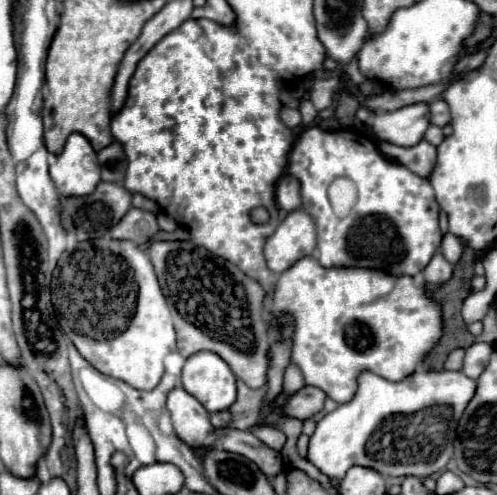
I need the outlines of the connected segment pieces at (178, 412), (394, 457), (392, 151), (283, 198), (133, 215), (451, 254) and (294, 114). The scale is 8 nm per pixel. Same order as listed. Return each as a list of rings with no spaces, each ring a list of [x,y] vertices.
[[[175,387],[167,397],[167,411],[177,437],[191,449],[203,447],[205,437],[209,437],[213,431],[205,407],[183,387]]]
[[[415,371],[403,381],[387,381],[375,373],[359,375],[359,389],[355,397],[339,405],[335,411],[327,413],[319,423],[315,433],[311,435],[307,461],[311,461],[323,475],[343,479],[347,469],[353,465],[363,465],[379,471],[381,475],[415,475],[429,477],[435,471],[441,471],[447,461],[453,457],[453,439],[457,421],[461,419],[471,395],[475,395],[475,379],[467,379],[461,371]]]
[[[425,139],[413,147],[397,147],[391,143],[381,143],[381,151],[399,163],[403,163],[407,169],[411,169],[415,175],[429,179],[435,159],[437,159],[437,147],[427,143]]]
[[[283,175],[277,185],[277,203],[285,211],[295,211],[301,207],[301,195],[299,195],[299,181],[293,175]]]
[[[131,207],[127,211],[127,215],[111,229],[111,237],[119,239],[119,241],[121,239],[135,241],[137,245],[141,245],[141,243],[147,243],[157,231],[159,231],[159,227],[155,225],[153,213]]]
[[[447,233],[447,235],[443,237],[443,243],[441,243],[441,253],[455,265],[455,263],[461,259],[461,251],[463,251],[461,241],[459,241],[455,235]]]
[[[284,106],[280,111],[282,121],[289,127],[294,128],[301,124],[302,118],[299,110]]]

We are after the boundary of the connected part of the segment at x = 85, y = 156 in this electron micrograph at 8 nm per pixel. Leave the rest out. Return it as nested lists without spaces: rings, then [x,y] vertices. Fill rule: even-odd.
[[[79,133],[69,135],[63,153],[53,157],[49,173],[63,197],[91,195],[101,181],[97,153],[93,151],[91,143]]]

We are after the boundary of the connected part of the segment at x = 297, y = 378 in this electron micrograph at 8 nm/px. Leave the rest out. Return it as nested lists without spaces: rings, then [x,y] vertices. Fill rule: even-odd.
[[[289,363],[285,369],[285,381],[283,381],[283,393],[289,397],[293,393],[297,393],[303,387],[303,373],[299,371],[299,367],[295,367],[295,363]]]

